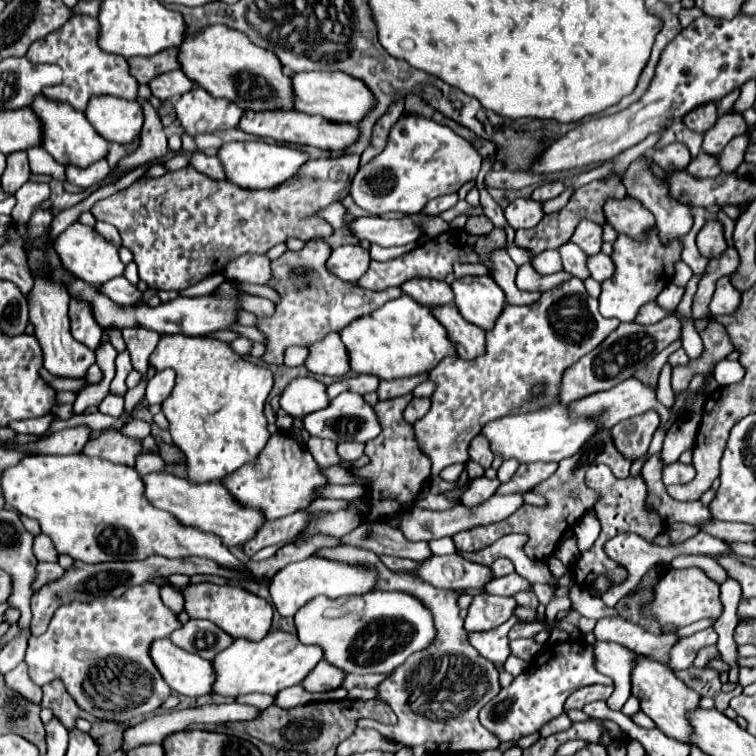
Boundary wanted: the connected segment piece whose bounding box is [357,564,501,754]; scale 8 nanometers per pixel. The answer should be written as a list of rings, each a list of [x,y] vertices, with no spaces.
[[[379,564],[379,568],[383,568],[383,584],[379,584],[379,588],[377,590],[401,590],[401,592],[413,592],[413,596],[419,596],[419,600],[423,600],[423,604],[427,604],[429,608],[431,608],[431,612],[433,612],[433,616],[435,616],[435,628],[437,628],[437,638],[435,638],[435,644],[431,644],[431,648],[427,648],[427,652],[417,652],[415,656],[411,656],[405,664],[401,664],[397,670],[395,670],[395,674],[391,676],[391,678],[387,678],[385,682],[381,682],[379,686],[377,686],[377,690],[379,690],[379,698],[381,700],[387,700],[387,704],[393,708],[393,712],[397,714],[397,718],[399,718],[399,722],[395,724],[395,726],[383,726],[381,722],[375,722],[375,720],[359,720],[357,724],[361,726],[361,728],[375,728],[375,730],[379,730],[385,738],[389,738],[389,740],[393,740],[393,742],[397,742],[397,744],[403,744],[403,746],[425,746],[427,750],[429,750],[429,754],[459,754],[459,752],[483,752],[483,750],[493,750],[493,748],[499,748],[499,744],[501,744],[501,740],[493,734],[493,732],[489,732],[487,728],[483,728],[481,724],[479,724],[479,710],[483,708],[483,706],[487,706],[493,698],[495,698],[495,694],[499,694],[499,678],[497,678],[497,668],[495,668],[495,664],[491,662],[491,660],[485,660],[471,644],[469,644],[469,634],[467,634],[467,630],[463,628],[463,618],[459,616],[459,604],[457,604],[457,600],[459,600],[459,596],[463,594],[463,592],[459,592],[459,590],[439,590],[439,588],[431,588],[429,584],[419,584],[419,580],[411,580],[411,576],[399,576],[397,572],[391,572],[391,570],[387,570],[383,564]]]

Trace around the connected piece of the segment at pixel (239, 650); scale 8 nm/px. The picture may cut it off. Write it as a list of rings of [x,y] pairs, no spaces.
[[[275,630],[275,632],[269,632],[259,642],[239,638],[213,660],[215,674],[217,674],[215,694],[227,696],[227,698],[237,698],[239,694],[249,694],[249,692],[277,694],[289,686],[301,684],[305,676],[321,660],[323,660],[323,648],[303,644],[297,638],[297,634]]]

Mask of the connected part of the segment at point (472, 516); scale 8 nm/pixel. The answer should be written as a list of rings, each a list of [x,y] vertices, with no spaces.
[[[515,492],[515,494],[505,494],[505,496],[491,496],[489,500],[485,500],[483,504],[477,506],[465,506],[465,504],[455,504],[449,510],[443,512],[435,512],[435,510],[421,510],[421,508],[411,508],[411,512],[407,512],[403,516],[403,524],[401,524],[401,532],[407,536],[407,540],[411,542],[419,542],[419,540],[435,540],[435,538],[445,538],[445,536],[455,536],[457,532],[463,530],[471,530],[477,526],[487,526],[487,524],[495,524],[499,520],[509,518],[515,510],[519,510],[525,504],[523,500],[523,492]]]

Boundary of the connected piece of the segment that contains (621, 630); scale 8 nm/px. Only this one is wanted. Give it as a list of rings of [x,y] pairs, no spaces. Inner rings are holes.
[[[603,618],[595,624],[593,634],[597,640],[617,642],[635,654],[649,656],[665,666],[669,666],[669,650],[675,646],[677,636],[675,634],[651,634],[645,628],[631,624],[623,618]]]

